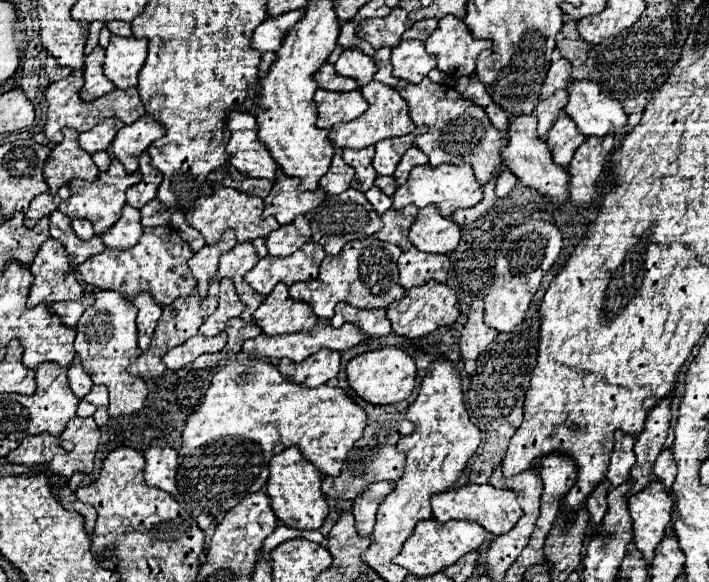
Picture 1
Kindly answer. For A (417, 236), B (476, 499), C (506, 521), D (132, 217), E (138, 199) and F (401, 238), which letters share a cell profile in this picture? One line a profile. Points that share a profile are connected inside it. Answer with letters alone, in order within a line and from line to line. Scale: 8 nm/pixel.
A
B C
D
E
F

